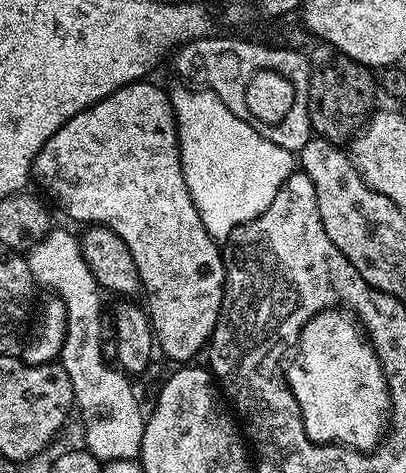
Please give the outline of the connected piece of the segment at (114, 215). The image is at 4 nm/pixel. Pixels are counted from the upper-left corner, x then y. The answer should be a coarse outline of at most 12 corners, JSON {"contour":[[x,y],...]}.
{"contour":[[126,82],[31,174],[131,248],[156,345],[213,336],[222,247],[183,180],[177,117]]}

